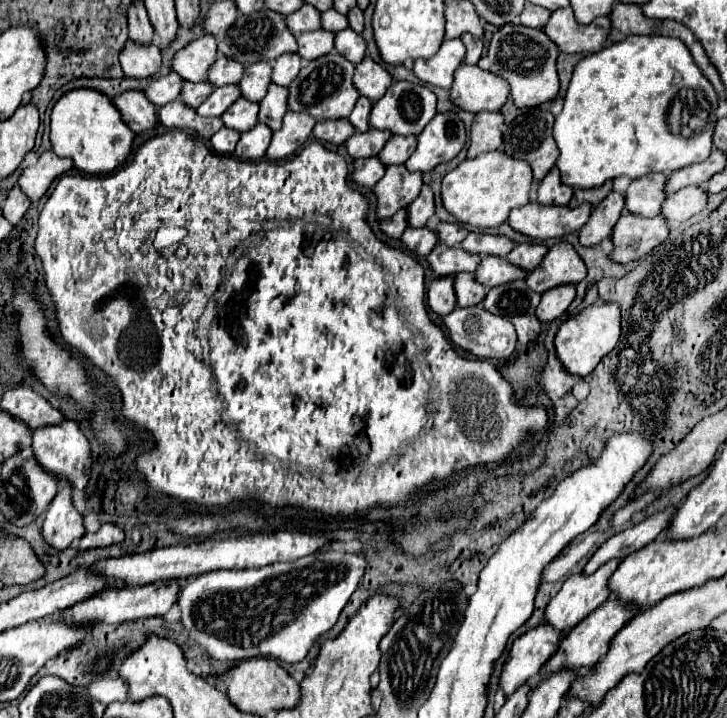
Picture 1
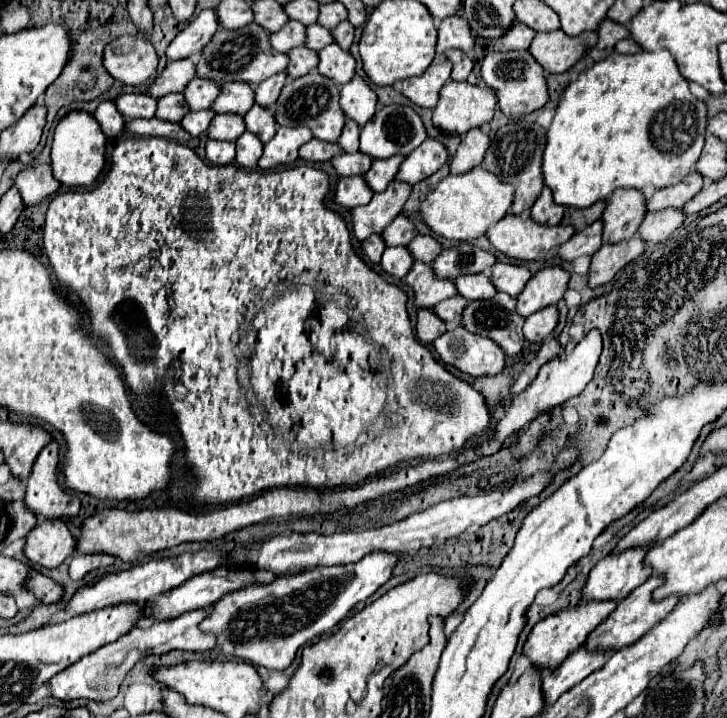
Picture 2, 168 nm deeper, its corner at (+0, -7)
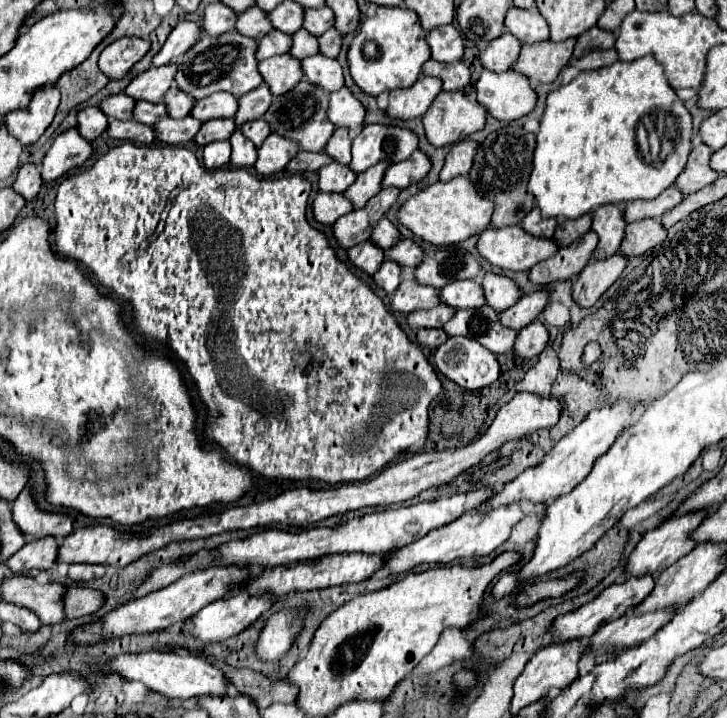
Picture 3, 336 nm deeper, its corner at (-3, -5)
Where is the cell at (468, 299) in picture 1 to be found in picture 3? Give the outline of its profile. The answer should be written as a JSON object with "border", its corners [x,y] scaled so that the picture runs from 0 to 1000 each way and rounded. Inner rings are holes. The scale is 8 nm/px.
{"border":[[[602,425],[597,430],[589,430],[589,433],[569,433],[561,439],[561,450],[564,455],[569,458],[578,458],[578,455],[611,455],[611,450],[627,436],[624,428],[611,428],[611,425]]]}

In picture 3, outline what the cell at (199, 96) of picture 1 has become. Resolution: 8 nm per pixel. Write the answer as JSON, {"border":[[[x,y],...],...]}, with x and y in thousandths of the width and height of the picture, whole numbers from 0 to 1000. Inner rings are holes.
{"border":[[[190,141],[187,152],[184,152],[184,166],[198,171],[198,174],[215,174],[228,160],[231,160],[231,155],[228,155],[226,143],[198,143],[198,141]]]}

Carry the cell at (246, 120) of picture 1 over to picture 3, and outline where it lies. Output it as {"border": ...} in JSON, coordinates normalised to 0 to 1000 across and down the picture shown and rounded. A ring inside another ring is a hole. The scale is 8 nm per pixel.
{"border":[[[292,166],[292,169],[286,169],[275,177],[267,196],[272,202],[286,202],[292,196],[314,194],[314,188],[319,188],[319,182],[325,182],[325,169],[319,169],[319,166]]]}

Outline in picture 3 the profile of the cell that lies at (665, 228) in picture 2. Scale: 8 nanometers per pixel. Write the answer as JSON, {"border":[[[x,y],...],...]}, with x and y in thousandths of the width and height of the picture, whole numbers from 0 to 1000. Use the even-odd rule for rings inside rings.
{"border":[[[880,305],[875,311],[864,311],[853,352],[858,352],[861,358],[883,355],[891,347],[908,341],[913,330],[916,330],[916,319],[908,311],[908,305]]]}

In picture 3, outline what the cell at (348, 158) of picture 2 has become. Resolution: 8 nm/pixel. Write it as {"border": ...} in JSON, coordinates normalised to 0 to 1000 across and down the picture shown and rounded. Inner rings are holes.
{"border":[[[451,227],[446,230],[440,238],[440,252],[437,252],[437,263],[440,266],[476,266],[487,252],[490,252],[490,241],[470,227]]]}

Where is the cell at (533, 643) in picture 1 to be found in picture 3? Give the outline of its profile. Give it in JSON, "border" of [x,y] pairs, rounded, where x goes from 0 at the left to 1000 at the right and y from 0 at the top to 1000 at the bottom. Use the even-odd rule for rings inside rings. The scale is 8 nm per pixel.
{"border":[[[883,801],[883,804],[861,804],[858,812],[842,812],[839,818],[834,818],[820,834],[814,834],[812,840],[776,854],[770,859],[765,859],[765,865],[757,870],[759,879],[759,896],[776,896],[776,893],[787,893],[787,890],[801,890],[801,887],[814,887],[831,868],[839,868],[842,862],[850,862],[853,857],[858,857],[864,848],[869,848],[875,840],[880,840],[886,834],[886,829],[891,829],[891,823],[897,823],[900,818],[900,804],[897,801]]]}

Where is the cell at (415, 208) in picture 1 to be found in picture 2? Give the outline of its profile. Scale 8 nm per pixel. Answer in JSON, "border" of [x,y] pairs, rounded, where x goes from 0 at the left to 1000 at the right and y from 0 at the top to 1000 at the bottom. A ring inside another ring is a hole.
{"border":[[[546,299],[524,325],[527,336],[532,344],[546,344],[546,341],[560,341],[571,330],[571,316],[557,299]]]}

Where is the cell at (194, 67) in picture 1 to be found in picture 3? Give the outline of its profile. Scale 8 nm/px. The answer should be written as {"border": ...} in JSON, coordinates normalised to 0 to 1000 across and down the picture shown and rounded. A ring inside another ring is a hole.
{"border":[[[226,91],[226,93],[206,93],[195,104],[190,104],[176,121],[173,130],[184,138],[198,138],[206,143],[217,143],[226,138],[228,127],[237,118],[237,110],[242,107],[242,91]]]}

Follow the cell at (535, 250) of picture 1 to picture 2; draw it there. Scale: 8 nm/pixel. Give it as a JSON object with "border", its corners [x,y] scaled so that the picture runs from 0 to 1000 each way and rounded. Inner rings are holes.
{"border":[[[681,366],[673,377],[673,386],[675,386],[684,405],[692,405],[703,414],[711,414],[719,405],[722,394],[730,389],[730,380],[722,369]]]}

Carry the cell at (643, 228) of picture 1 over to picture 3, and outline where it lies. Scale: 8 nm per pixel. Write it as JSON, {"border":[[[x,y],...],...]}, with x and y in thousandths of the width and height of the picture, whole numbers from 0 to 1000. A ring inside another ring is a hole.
{"border":[[[853,352],[836,361],[812,361],[812,366],[801,375],[790,397],[792,422],[798,422],[798,428],[817,425],[823,414],[856,383],[861,369],[864,369],[864,358]]]}

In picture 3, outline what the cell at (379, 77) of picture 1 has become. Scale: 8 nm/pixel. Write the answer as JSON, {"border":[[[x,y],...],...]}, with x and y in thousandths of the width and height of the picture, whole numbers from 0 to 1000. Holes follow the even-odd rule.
{"border":[[[470,121],[468,127],[454,132],[454,149],[451,149],[451,166],[462,177],[498,177],[503,163],[503,149],[490,138],[490,132]]]}

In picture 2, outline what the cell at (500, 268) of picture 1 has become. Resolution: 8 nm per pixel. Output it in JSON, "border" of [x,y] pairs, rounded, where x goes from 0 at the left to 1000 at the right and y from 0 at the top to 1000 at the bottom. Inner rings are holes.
{"border":[[[659,380],[659,383],[645,383],[645,386],[631,386],[626,391],[629,408],[640,414],[642,419],[656,419],[656,416],[673,416],[684,405],[678,403],[678,394],[673,391],[673,383]]]}

